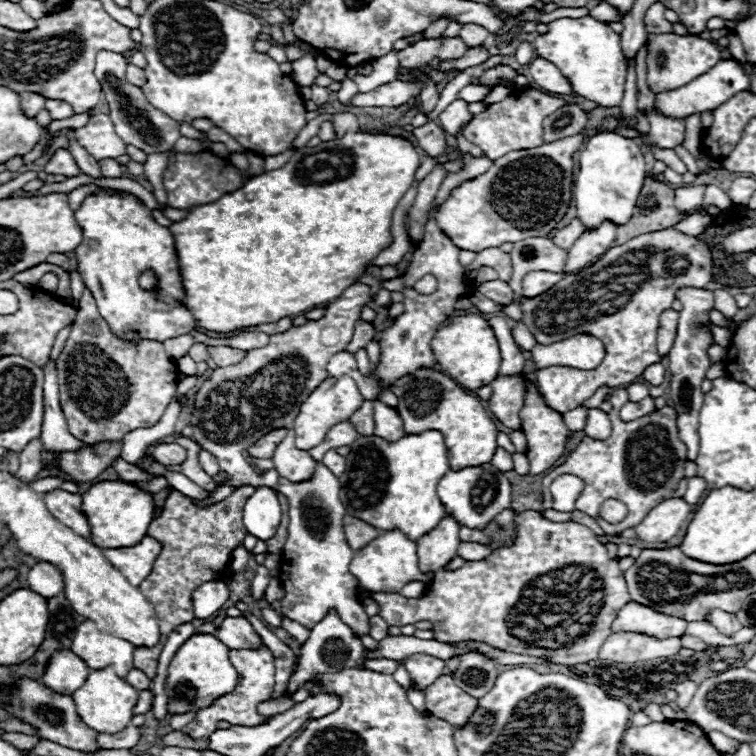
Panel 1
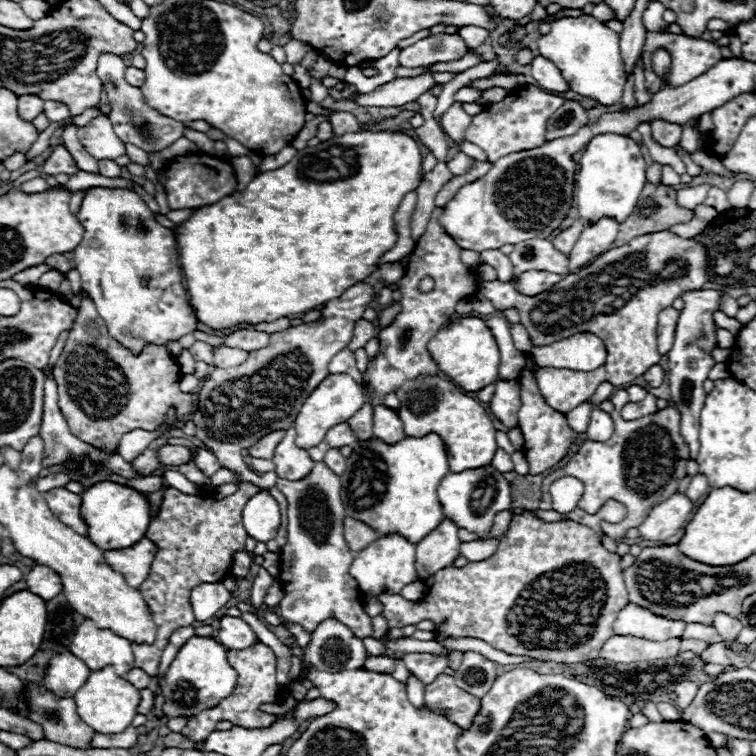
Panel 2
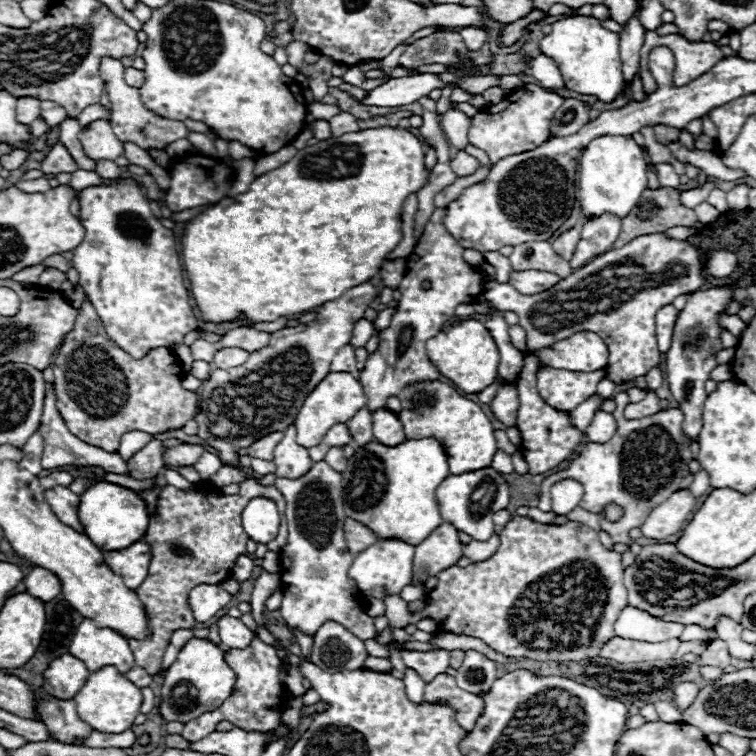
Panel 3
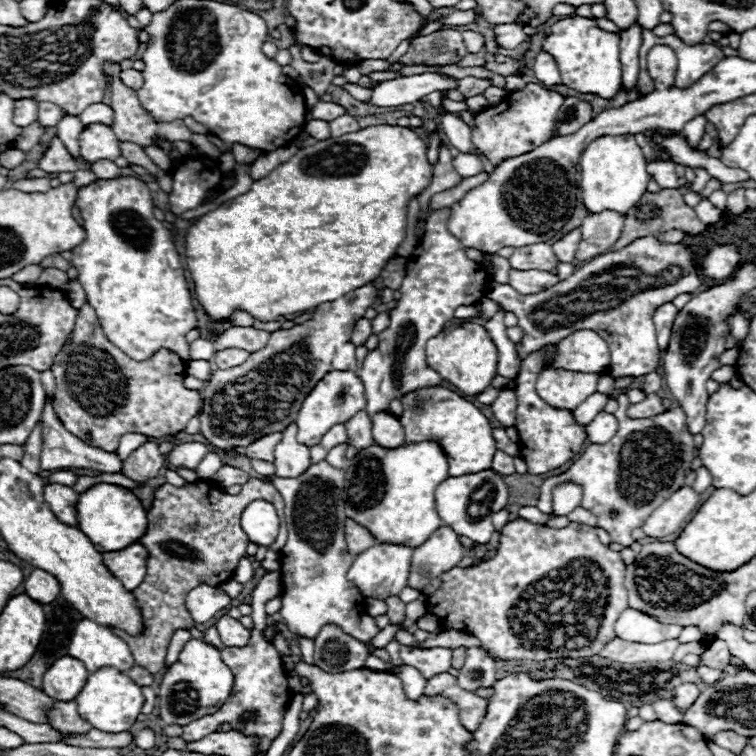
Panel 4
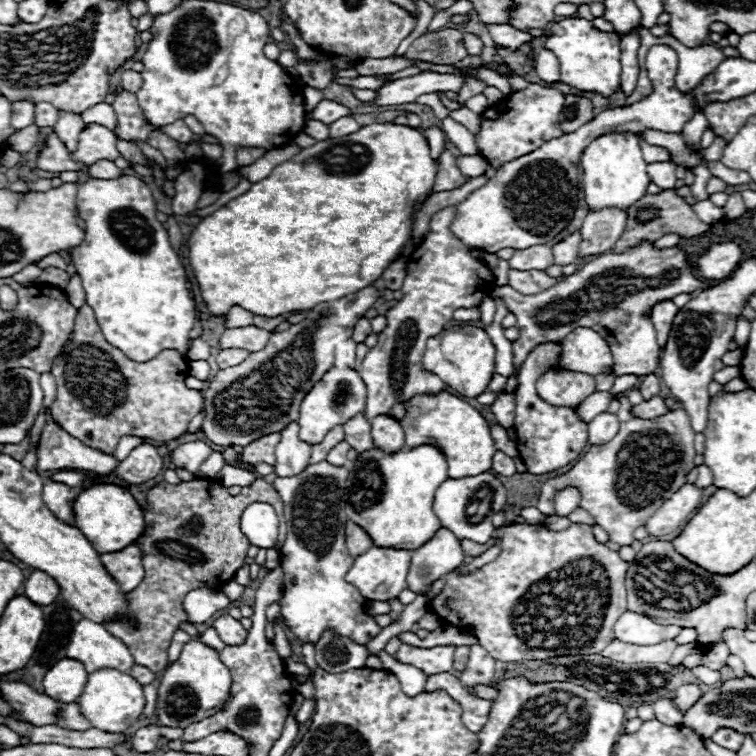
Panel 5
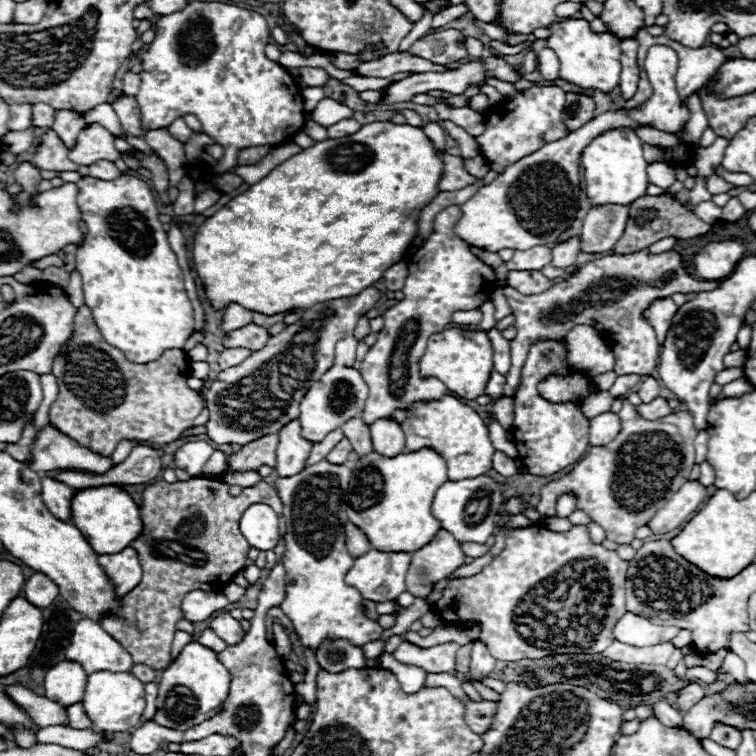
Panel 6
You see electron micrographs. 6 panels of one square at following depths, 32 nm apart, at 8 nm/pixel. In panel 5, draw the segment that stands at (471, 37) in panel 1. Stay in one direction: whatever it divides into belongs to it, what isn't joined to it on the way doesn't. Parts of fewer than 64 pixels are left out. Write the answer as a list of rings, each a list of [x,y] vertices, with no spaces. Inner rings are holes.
[[[464,33],[464,45],[470,55],[480,55],[482,52],[482,40],[476,34]]]

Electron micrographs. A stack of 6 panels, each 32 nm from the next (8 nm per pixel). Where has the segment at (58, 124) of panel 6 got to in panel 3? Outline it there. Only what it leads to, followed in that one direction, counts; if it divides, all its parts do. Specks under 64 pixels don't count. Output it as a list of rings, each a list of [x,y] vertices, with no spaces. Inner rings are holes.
[[[66,118],[66,122],[60,122],[60,142],[66,146],[66,150],[72,154],[72,158],[76,160],[78,168],[80,170],[88,170],[88,172],[94,172],[94,166],[96,162],[92,158],[86,158],[82,146],[80,146],[80,140],[78,140],[78,132],[80,132],[80,124],[74,120],[74,118]]]

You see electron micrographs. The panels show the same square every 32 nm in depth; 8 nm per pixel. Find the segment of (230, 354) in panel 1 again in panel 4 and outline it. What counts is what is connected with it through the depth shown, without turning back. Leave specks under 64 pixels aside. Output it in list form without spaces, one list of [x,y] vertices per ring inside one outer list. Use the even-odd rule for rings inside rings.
[[[226,348],[216,352],[214,362],[218,364],[218,368],[232,368],[232,366],[240,366],[242,362],[246,362],[248,352],[246,350],[238,350],[238,348]]]

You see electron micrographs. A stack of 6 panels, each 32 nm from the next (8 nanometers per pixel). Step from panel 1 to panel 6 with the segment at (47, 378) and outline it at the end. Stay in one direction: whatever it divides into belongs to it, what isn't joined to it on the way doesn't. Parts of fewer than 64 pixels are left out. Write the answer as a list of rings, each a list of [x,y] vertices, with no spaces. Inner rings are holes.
[[[46,426],[36,436],[36,442],[32,444],[32,456],[34,472],[76,468],[104,474],[114,468],[112,458],[102,458],[100,454],[86,450],[84,446],[72,442],[72,438],[68,438],[66,434],[60,434],[60,430],[56,430],[54,426]]]

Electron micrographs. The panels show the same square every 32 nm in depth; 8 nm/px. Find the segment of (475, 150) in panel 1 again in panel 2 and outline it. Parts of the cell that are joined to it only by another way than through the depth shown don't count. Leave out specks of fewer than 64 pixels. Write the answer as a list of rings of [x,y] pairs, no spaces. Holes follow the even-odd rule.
[[[466,140],[463,141],[459,145],[459,148],[460,148],[460,151],[464,152],[468,156],[470,156],[476,160],[480,160],[480,161],[487,161],[488,160],[485,152],[481,148],[479,148],[476,145],[473,145],[472,143],[470,143]]]

